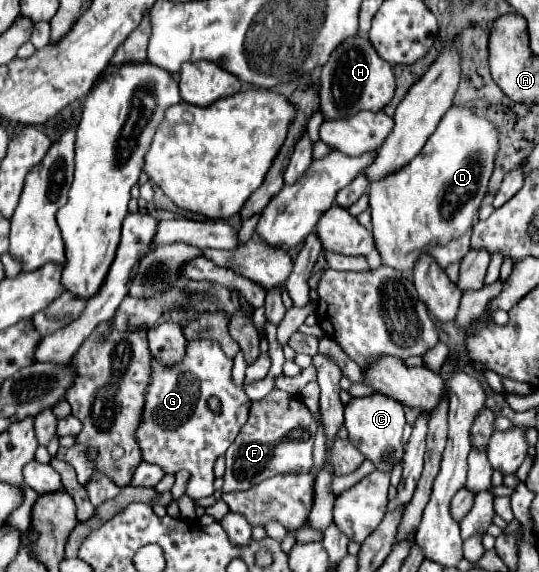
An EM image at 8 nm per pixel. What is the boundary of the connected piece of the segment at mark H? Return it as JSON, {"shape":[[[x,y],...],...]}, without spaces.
{"shape":[[[355,36],[347,38],[347,42],[339,44],[333,52],[329,62],[321,68],[321,114],[325,120],[339,120],[355,116],[355,112],[369,110],[379,112],[383,110],[395,92],[395,76],[391,64],[381,60],[375,54],[375,48],[367,38]]]}

